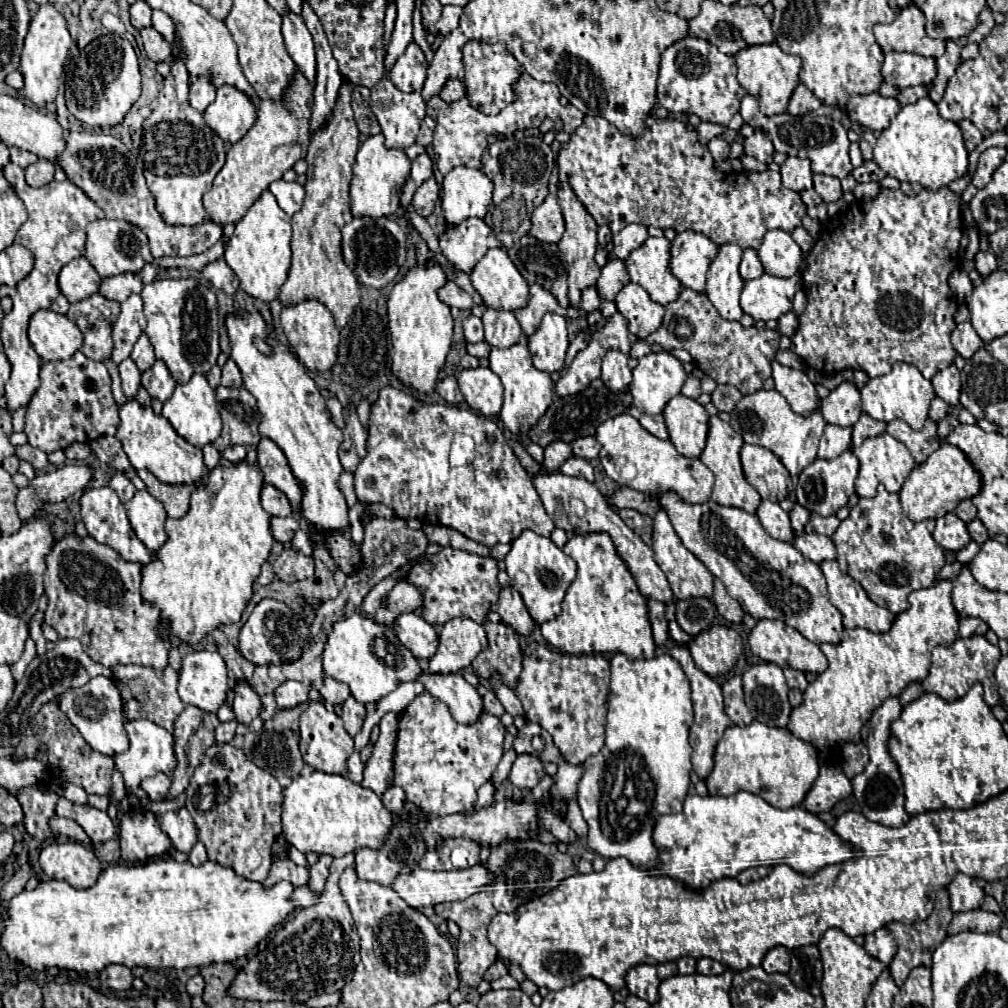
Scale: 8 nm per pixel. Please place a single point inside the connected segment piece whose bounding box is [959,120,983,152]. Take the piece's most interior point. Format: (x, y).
(973, 138)

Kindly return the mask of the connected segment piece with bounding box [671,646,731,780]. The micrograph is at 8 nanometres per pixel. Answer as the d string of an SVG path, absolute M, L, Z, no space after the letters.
M677 646L677 648L671 650L671 656L681 664L681 668L685 670L685 676L689 678L689 684L691 684L691 700L693 700L693 708L695 708L695 722L689 730L689 744L693 746L693 770L701 780L705 780L711 774L713 764L715 764L713 762L715 746L721 740L725 728L731 726L731 720L725 714L725 702L723 702L723 696L721 696L721 686L711 676L707 676L705 672L701 672L695 666L689 650L685 646Z

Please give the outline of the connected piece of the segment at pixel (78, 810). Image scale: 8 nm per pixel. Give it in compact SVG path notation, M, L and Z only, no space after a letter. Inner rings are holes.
M61 796L57 802L57 816L65 816L65 818L75 820L95 844L103 844L107 840L117 838L115 826L111 822L111 818L107 816L107 812L101 812L97 808L77 806Z

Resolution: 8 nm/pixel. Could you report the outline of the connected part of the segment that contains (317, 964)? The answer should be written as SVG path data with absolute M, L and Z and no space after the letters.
M353 854L333 860L325 890L317 902L305 910L295 910L277 928L265 950L237 970L235 980L227 988L229 996L259 1002L305 1002L311 996L339 992L345 986L359 964L359 934L337 884L347 866L353 866Z

